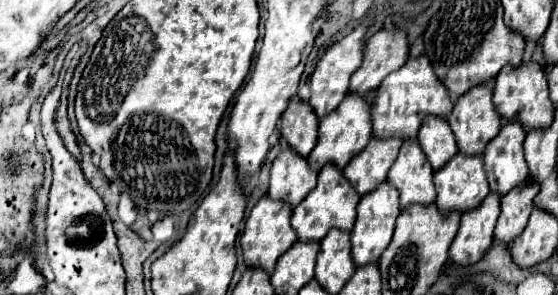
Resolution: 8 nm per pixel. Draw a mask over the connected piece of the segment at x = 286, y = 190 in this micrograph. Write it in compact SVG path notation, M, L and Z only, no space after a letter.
M283 146L271 166L271 180L269 180L269 196L275 200L285 200L291 206L307 196L317 182L317 172L309 166L307 158L297 154L291 146Z

